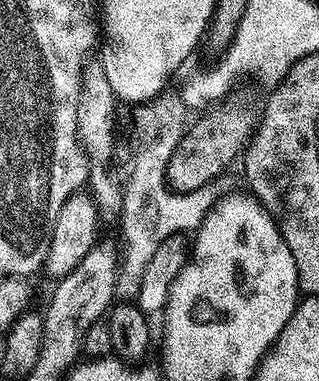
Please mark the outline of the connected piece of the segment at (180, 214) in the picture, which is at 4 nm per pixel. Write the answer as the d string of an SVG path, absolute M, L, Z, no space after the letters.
M166 90L155 100L141 105L135 112L134 126L136 128L136 152L132 160L132 168L124 178L123 210L120 212L118 229L120 240L118 242L119 268L116 271L115 292L117 299L134 300L142 286L146 266L154 258L158 246L166 238L186 232L186 224L192 224L198 216L196 208L182 208L178 206L192 206L192 198L184 198L184 192L173 192L168 188L165 178L165 168L169 164L170 154L177 148L178 142L186 131L188 109L181 102L177 91Z

